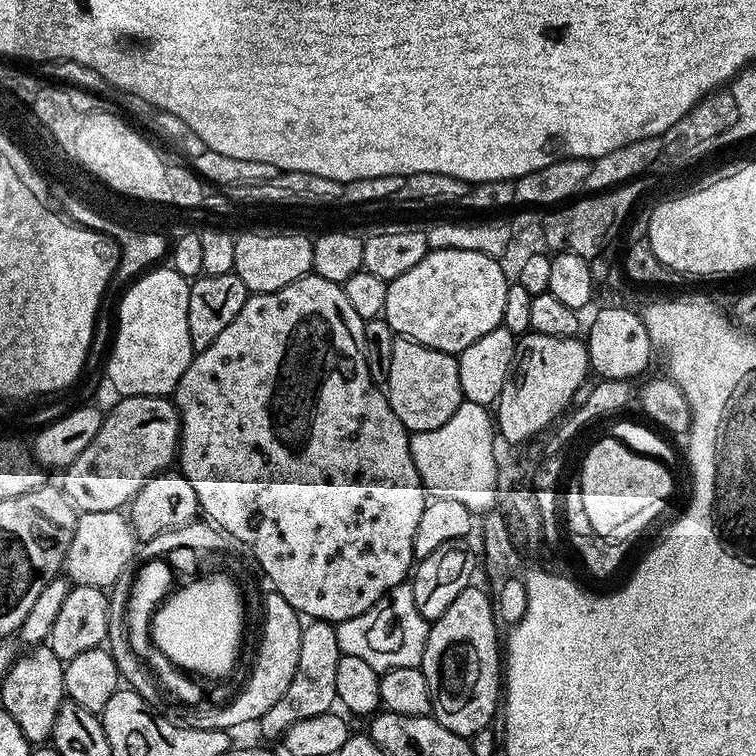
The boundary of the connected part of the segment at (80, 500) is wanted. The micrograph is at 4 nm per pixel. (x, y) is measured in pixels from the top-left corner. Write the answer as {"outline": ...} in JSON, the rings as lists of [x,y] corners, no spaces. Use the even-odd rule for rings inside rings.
{"outline":[[[120,396],[117,404],[100,421],[94,442],[74,458],[74,462],[63,473],[62,490],[68,501],[81,512],[119,512],[132,503],[133,498],[146,486],[151,476],[171,469],[180,447],[180,412],[168,396]]]}

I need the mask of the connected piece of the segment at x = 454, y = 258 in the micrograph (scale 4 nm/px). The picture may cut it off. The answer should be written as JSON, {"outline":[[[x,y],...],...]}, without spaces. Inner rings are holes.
{"outline":[[[433,248],[418,266],[388,281],[382,318],[397,337],[459,354],[470,342],[478,342],[482,334],[501,327],[509,285],[497,257],[474,250]]]}

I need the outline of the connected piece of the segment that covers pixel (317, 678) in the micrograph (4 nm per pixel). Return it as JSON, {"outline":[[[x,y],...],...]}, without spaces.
{"outline":[[[312,620],[301,627],[300,633],[302,646],[298,646],[298,670],[294,670],[294,678],[290,686],[286,686],[286,694],[282,694],[282,698],[278,698],[278,702],[274,702],[274,706],[270,706],[258,722],[261,734],[276,741],[298,722],[333,711],[337,703],[334,674],[338,674],[342,653],[336,637],[336,624],[327,620]]]}

